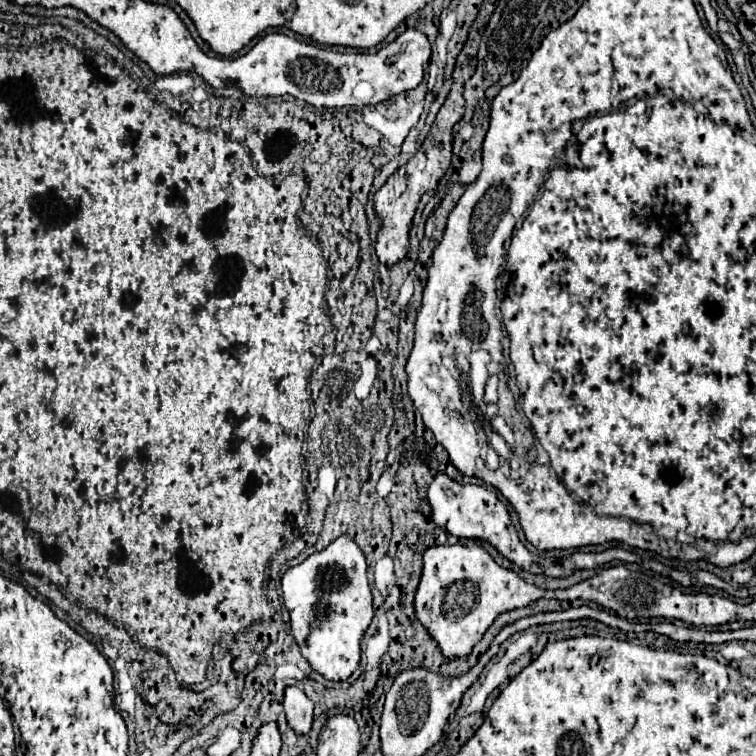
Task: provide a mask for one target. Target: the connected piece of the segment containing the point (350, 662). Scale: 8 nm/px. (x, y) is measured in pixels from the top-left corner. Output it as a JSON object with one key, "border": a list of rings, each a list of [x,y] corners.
{"border":[[[342,535],[324,551],[312,553],[300,565],[290,567],[282,575],[282,597],[290,611],[292,635],[310,667],[328,681],[346,681],[360,663],[360,641],[372,621],[372,593],[366,573],[366,559],[360,547],[350,537]]]}

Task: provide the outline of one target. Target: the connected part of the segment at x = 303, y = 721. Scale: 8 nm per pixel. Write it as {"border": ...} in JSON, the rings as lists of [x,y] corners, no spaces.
{"border":[[[288,687],[284,693],[284,711],[288,725],[298,733],[306,735],[312,727],[314,715],[312,715],[312,701],[298,689],[298,687]]]}

